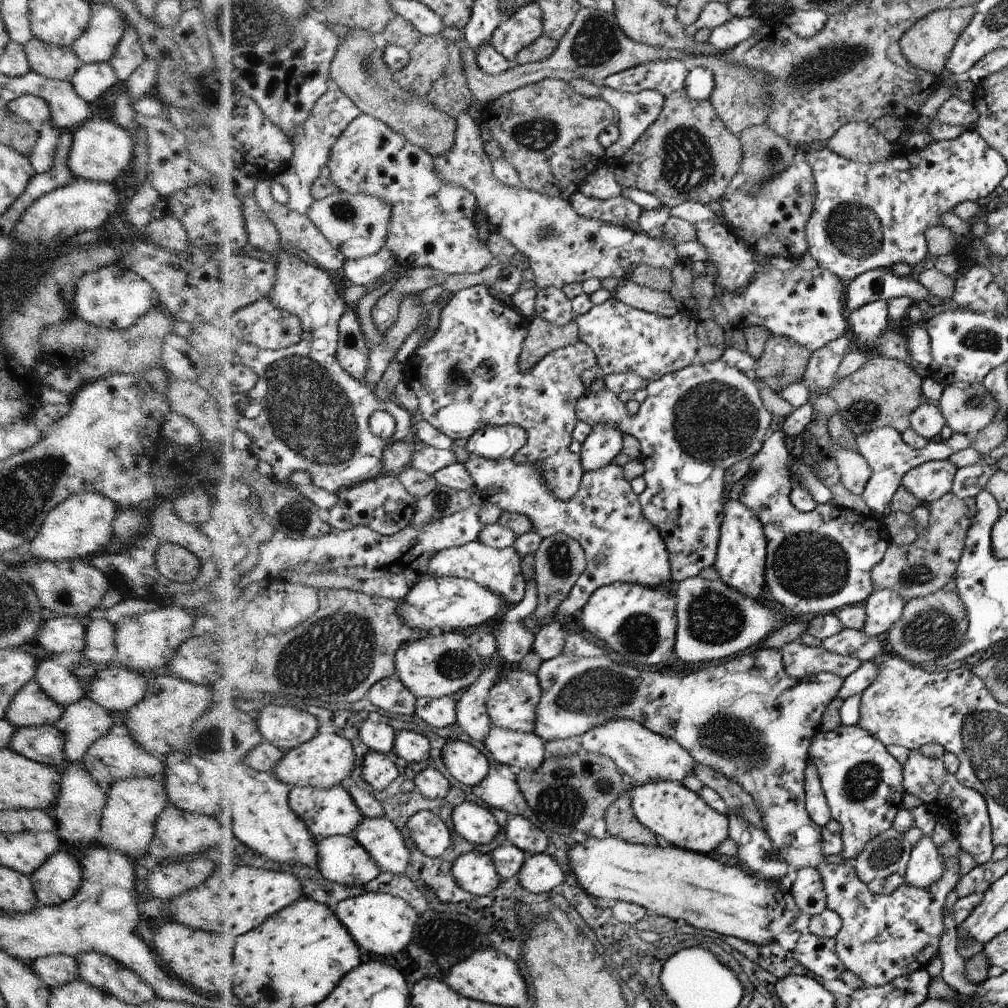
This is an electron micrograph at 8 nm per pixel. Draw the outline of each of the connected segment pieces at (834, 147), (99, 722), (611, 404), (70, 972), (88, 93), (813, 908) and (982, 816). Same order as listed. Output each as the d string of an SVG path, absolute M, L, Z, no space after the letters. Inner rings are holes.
M849 122L829 139L826 148L838 156L862 164L886 162L893 154L893 144L872 124Z
M83 696L65 707L55 722L56 730L64 739L65 763L78 763L87 748L102 738L114 725L110 712Z
M721 359L702 364L697 362L690 368L682 368L680 372L671 372L661 379L646 384L647 397L640 403L639 410L632 415L618 395L608 389L598 392L588 392L577 400L578 421L588 426L598 424L617 424L625 434L634 436L640 443L641 456L644 463L643 474L646 481L645 490L639 494L642 514L646 520L658 530L660 538L666 544L670 564L672 565L672 580L675 584L686 579L698 577L701 570L716 563L718 544L718 528L724 522L724 482L722 474L726 468L734 466L741 460L751 460L762 449L764 436L772 424L770 412L764 408L756 384L742 374L736 367L730 366Z
M48 955L30 961L32 972L42 980L49 989L78 980L76 960L70 955Z
M110 61L80 65L69 81L78 96L86 104L93 103L93 105L105 92L120 85L114 69L110 66Z
M799 868L791 891L801 913L814 916L827 909L825 885L817 868Z
M911 750L908 760L904 765L905 794L912 794L922 800L936 816L948 817L952 826L952 835L964 848L977 865L988 863L994 852L993 827L989 817L989 810L986 810L986 800L977 789L966 787L951 773L942 759L927 757L919 750Z

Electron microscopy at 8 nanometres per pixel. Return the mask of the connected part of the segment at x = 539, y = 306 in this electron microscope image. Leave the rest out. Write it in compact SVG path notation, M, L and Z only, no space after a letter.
M559 288L537 290L535 310L536 315L556 326L566 326L575 320L571 300Z

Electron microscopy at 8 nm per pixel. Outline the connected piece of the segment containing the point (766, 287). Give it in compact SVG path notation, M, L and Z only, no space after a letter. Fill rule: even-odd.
M795 266L786 272L774 267L770 270L760 268L742 294L725 290L722 298L711 300L710 309L722 327L730 324L734 329L740 327L744 330L749 326L765 326L772 335L792 338L813 353L848 334L847 312L842 298L844 292L841 277L820 266L812 270Z

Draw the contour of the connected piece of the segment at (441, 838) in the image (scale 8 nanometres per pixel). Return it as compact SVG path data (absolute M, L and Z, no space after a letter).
M433 811L416 814L409 823L416 845L428 856L441 858L454 845L454 832Z

